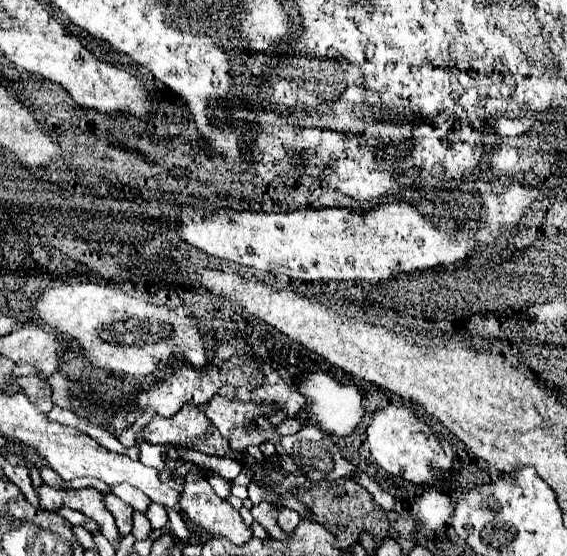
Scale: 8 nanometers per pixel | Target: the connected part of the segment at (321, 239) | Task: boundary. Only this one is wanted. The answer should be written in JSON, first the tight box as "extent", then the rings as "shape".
{"extent":[179,177,536,281],"shape":[[[501,177],[493,183],[481,183],[479,187],[479,193],[481,193],[481,203],[479,219],[473,219],[471,221],[471,229],[465,225],[461,229],[455,229],[447,223],[441,223],[439,217],[426,218],[424,215],[417,211],[417,205],[411,205],[411,203],[405,203],[403,201],[393,201],[390,203],[383,203],[371,211],[365,211],[365,213],[359,213],[359,211],[349,211],[347,209],[340,208],[324,208],[324,209],[309,209],[309,211],[293,211],[293,213],[255,213],[255,211],[243,211],[243,213],[231,213],[231,211],[217,211],[217,213],[209,213],[209,215],[199,215],[195,213],[191,207],[183,207],[183,215],[179,215],[179,237],[183,241],[187,241],[189,245],[205,251],[207,255],[213,255],[217,259],[227,259],[227,261],[233,261],[241,267],[255,267],[255,269],[263,269],[263,271],[275,271],[275,273],[329,273],[329,269],[333,269],[333,279],[371,279],[371,281],[385,281],[385,279],[395,279],[395,275],[417,275],[417,271],[425,271],[425,269],[431,269],[435,265],[449,265],[449,263],[455,263],[455,261],[463,261],[467,257],[469,251],[475,251],[475,249],[481,249],[481,247],[487,247],[487,245],[495,245],[495,243],[503,243],[503,241],[509,241],[512,234],[515,231],[519,231],[521,225],[526,228],[525,223],[520,223],[527,215],[532,213],[531,201],[536,200],[536,189],[529,189],[519,185],[517,181],[509,181],[507,177]]]}

